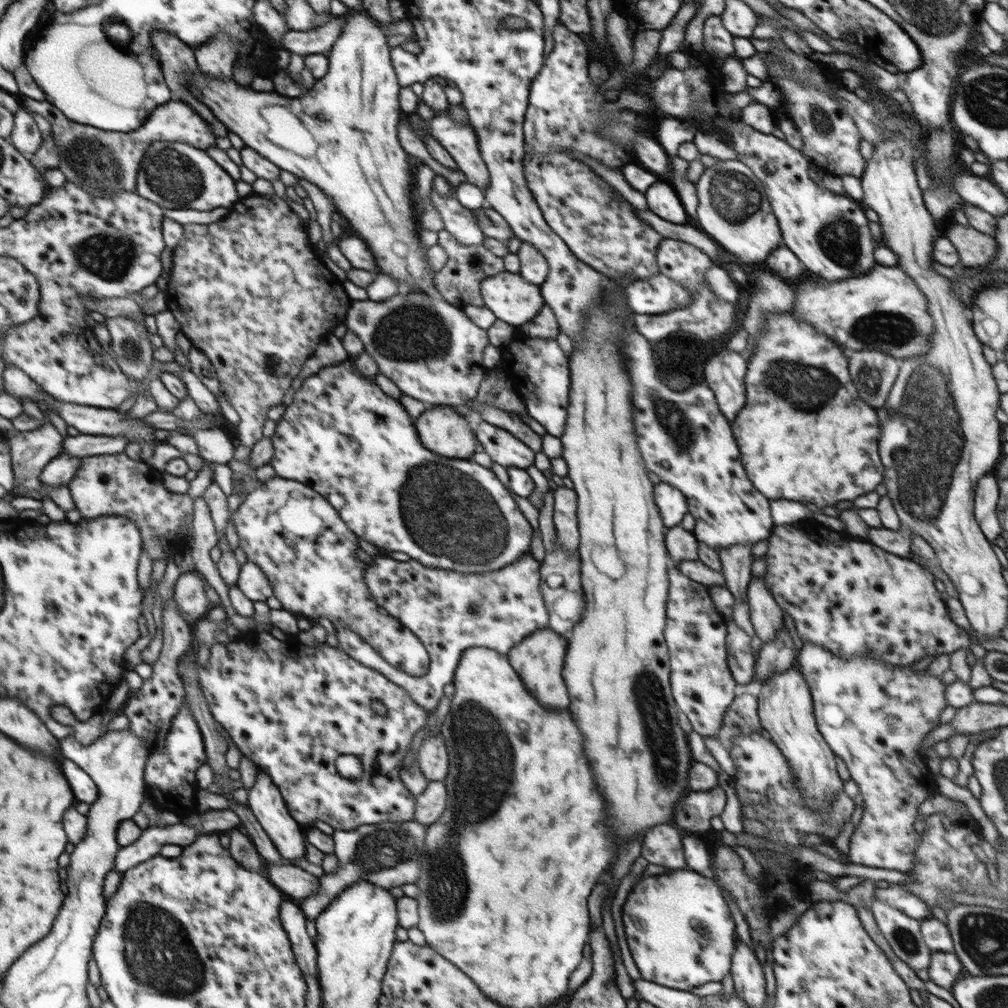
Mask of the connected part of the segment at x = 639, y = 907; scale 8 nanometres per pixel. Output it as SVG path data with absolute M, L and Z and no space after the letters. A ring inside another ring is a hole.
M690 868L676 870L672 874L650 876L634 886L622 907L622 918L627 943L641 978L682 991L724 980L724 976L731 972L737 934L723 891L715 880Z

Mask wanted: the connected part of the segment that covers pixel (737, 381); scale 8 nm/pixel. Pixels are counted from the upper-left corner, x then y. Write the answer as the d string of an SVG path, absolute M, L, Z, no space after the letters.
M721 350L705 364L705 382L713 390L722 414L732 424L746 404L745 376L747 361L740 353Z

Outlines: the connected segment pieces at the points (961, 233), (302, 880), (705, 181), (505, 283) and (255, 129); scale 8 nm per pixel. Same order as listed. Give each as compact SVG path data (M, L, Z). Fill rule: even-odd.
M970 225L950 228L946 238L956 246L962 266L983 267L989 265L997 257L998 245L995 237Z
M264 862L265 876L274 885L279 887L282 894L294 901L308 898L316 894L319 889L319 878L304 871L291 862L268 863Z
M723 160L706 167L695 186L699 198L698 223L720 246L734 254L740 264L763 262L773 250L783 245L779 223L766 198L764 185L743 162Z
M506 270L485 278L481 293L495 317L513 327L530 322L545 304L538 285Z
M350 9L346 13L346 16L346 26L342 29L338 40L336 40L328 52L328 72L326 72L323 78L318 79L312 88L304 90L303 95L299 98L287 98L275 91L256 92L256 90L250 87L238 85L233 79L230 79L230 81L214 81L214 79L202 75L201 71L198 72L198 75L194 75L194 79L190 81L190 85L186 88L190 88L188 92L194 94L194 98L198 98L198 102L206 104L206 108L212 110L214 118L218 118L218 121L224 123L229 132L238 135L244 141L245 147L256 150L258 154L272 161L272 164L275 164L281 170L292 173L298 179L304 178L304 180L312 182L312 184L316 184L326 196L329 196L336 207L336 212L346 220L347 224L352 226L352 230L362 240L366 240L370 252L374 254L378 272L384 272L384 274L391 276L397 282L400 292L434 293L435 272L430 270L430 264L428 264L428 260L426 259L426 248L419 241L418 219L414 211L414 206L412 206L410 194L415 183L415 167L408 163L409 155L402 150L400 140L398 140L398 123L402 120L403 116L399 106L399 90L401 87L398 84L396 72L394 71L394 67L392 67L392 60L390 59L390 50L392 48L388 44L388 36L384 35L384 31L376 25L375 18L370 14L366 15L366 13L362 13L361 11Z

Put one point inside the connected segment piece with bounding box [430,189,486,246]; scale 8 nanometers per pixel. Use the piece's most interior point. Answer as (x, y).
(460, 222)

